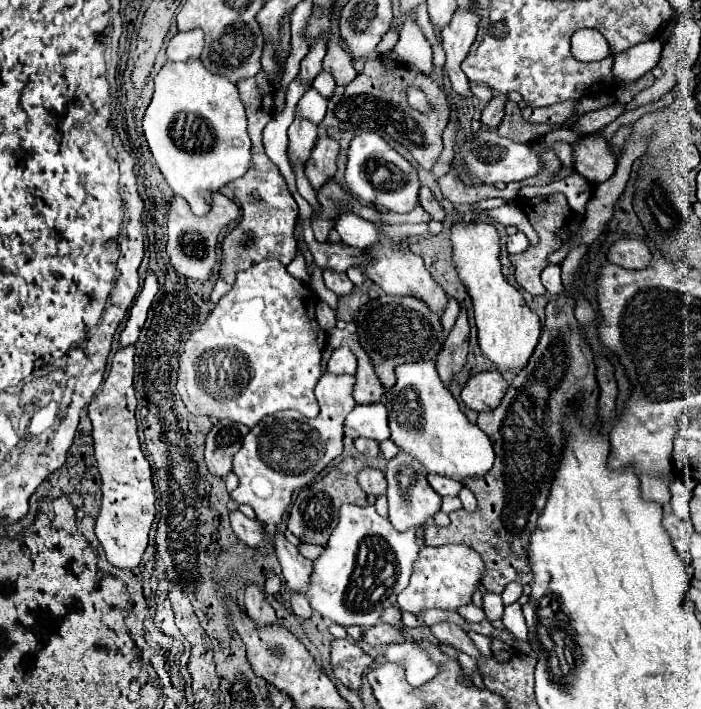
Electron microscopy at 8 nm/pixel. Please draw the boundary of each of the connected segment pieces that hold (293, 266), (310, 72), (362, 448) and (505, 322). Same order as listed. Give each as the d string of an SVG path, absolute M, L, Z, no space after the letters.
M298 247L298 253L296 253L294 261L288 265L288 273L292 273L302 283L310 283L310 273L306 271L306 263L304 263L304 255L302 255L300 247Z
M324 41L314 43L312 49L310 49L310 53L302 59L302 65L300 65L298 79L300 79L302 83L308 83L308 85L314 83L316 75L322 71L322 59L324 59L324 55L326 55L326 45L324 45Z
M358 437L358 439L354 441L354 445L356 445L356 449L358 449L362 455L366 455L366 457L378 457L378 455L380 455L380 443L374 441L374 439Z
M454 223L452 227L452 247L454 247L454 263L458 269L458 275L462 279L462 283L466 285L472 301L474 301L474 319L476 319L476 327L478 327L478 345L482 349L482 353L498 367L498 371L502 375L512 373L516 369L524 369L538 345L540 339L540 319L536 313L532 313L524 301L524 297L520 295L520 291L516 287L512 287L500 273L500 237L494 225L490 223L470 223L470 225L462 225L462 223Z

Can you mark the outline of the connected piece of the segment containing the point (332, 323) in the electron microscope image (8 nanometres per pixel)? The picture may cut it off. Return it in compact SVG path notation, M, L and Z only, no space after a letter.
M318 303L316 305L316 321L324 331L330 331L336 327L336 311L332 307L328 307L326 303Z

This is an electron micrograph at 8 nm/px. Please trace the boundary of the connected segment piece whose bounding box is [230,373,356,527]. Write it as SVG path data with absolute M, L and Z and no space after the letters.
M326 373L320 377L320 413L316 419L304 419L298 411L280 411L264 417L250 429L242 449L234 455L234 473L238 475L240 485L230 493L230 499L238 505L250 505L260 523L276 527L282 521L294 491L308 487L342 453L344 419L356 407L352 395L354 385L356 379L352 375Z

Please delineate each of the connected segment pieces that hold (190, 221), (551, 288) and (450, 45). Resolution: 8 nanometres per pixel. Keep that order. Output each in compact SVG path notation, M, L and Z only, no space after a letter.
M218 193L216 197L212 197L212 211L204 217L196 217L190 209L188 203L184 203L184 199L174 197L170 203L170 211L168 211L168 243L166 243L166 251L170 257L172 267L176 269L178 275L188 277L188 279L196 279L196 281L208 281L214 273L214 267L218 263L218 243L222 233L240 219L240 211L236 207L234 201L230 201L228 197L224 197L222 193Z
M548 265L544 269L544 275L542 275L542 285L546 287L548 293L556 295L562 291L562 279L560 279L560 265Z
M474 1L468 5L468 11L456 11L450 25L442 31L442 49L446 53L446 71L452 83L452 89L464 99L472 99L468 79L462 71L462 61L466 59L478 31L478 19L474 15Z

